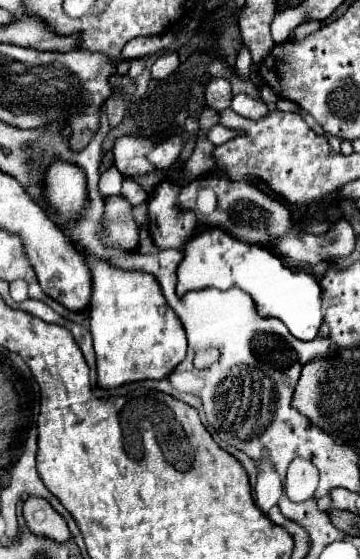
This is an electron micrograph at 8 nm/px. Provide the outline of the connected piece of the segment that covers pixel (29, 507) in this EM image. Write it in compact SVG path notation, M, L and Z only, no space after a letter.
M30 496L24 502L24 518L26 518L28 528L34 534L50 536L58 542L66 542L70 538L70 530L68 530L66 520L44 498Z

